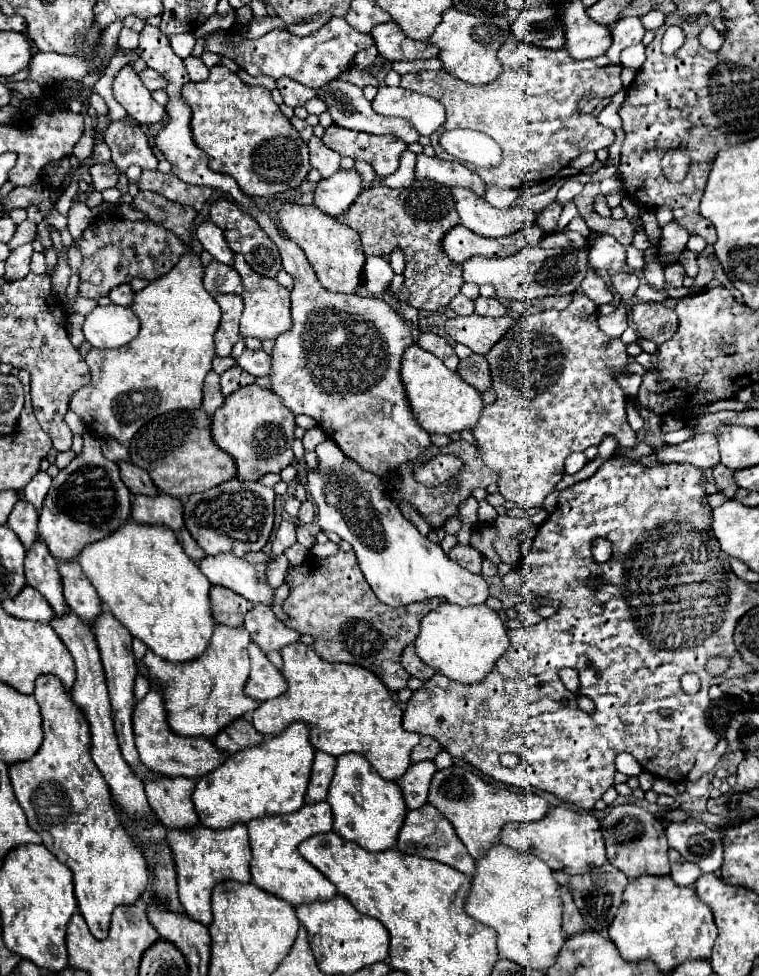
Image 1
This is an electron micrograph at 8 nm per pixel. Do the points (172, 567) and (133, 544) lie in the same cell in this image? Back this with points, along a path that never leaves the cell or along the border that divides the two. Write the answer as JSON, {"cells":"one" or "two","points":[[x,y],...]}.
{"cells":"one","points":[[151,564]]}

